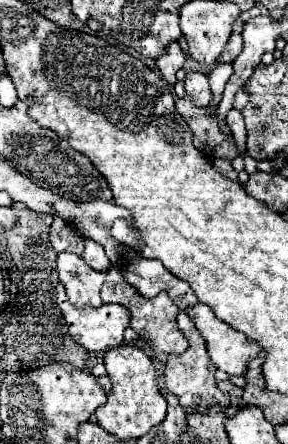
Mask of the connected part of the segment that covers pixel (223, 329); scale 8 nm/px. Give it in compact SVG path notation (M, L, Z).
M204 303L190 307L186 313L202 333L216 369L228 375L244 375L248 361L260 353L260 345L244 337L244 333L234 331L228 323L220 321Z

